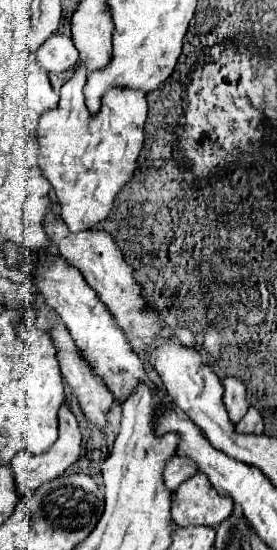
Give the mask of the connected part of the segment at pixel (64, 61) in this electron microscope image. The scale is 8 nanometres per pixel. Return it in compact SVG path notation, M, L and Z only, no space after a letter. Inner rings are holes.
M54 34L50 36L36 52L36 62L40 68L44 68L48 74L60 74L70 70L78 62L78 52L72 42L72 38Z

